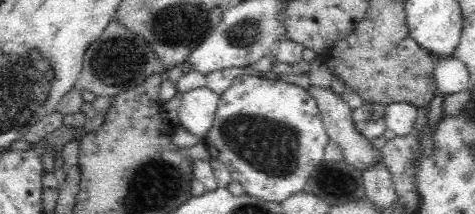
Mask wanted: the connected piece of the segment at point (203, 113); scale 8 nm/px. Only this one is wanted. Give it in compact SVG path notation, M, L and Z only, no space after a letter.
M199 87L182 95L178 109L180 124L203 141L218 107L220 95L209 90L209 87Z

